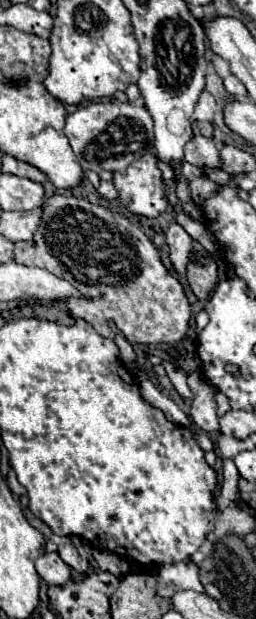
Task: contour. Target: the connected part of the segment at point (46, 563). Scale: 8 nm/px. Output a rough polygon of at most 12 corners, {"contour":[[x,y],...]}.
{"contour":[[58,552],[36,558],[36,570],[46,584],[62,586],[70,566]]}

